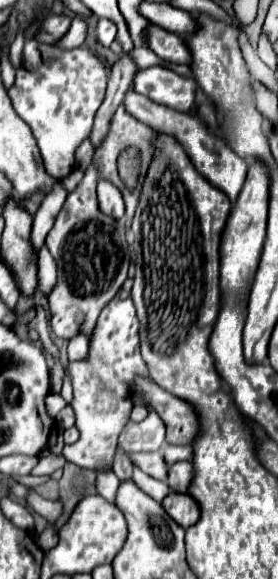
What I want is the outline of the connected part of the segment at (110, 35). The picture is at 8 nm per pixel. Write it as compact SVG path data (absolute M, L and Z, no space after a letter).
M98 19L98 27L96 27L96 37L104 47L110 47L110 43L116 37L116 25L112 25L112 21L108 19Z

